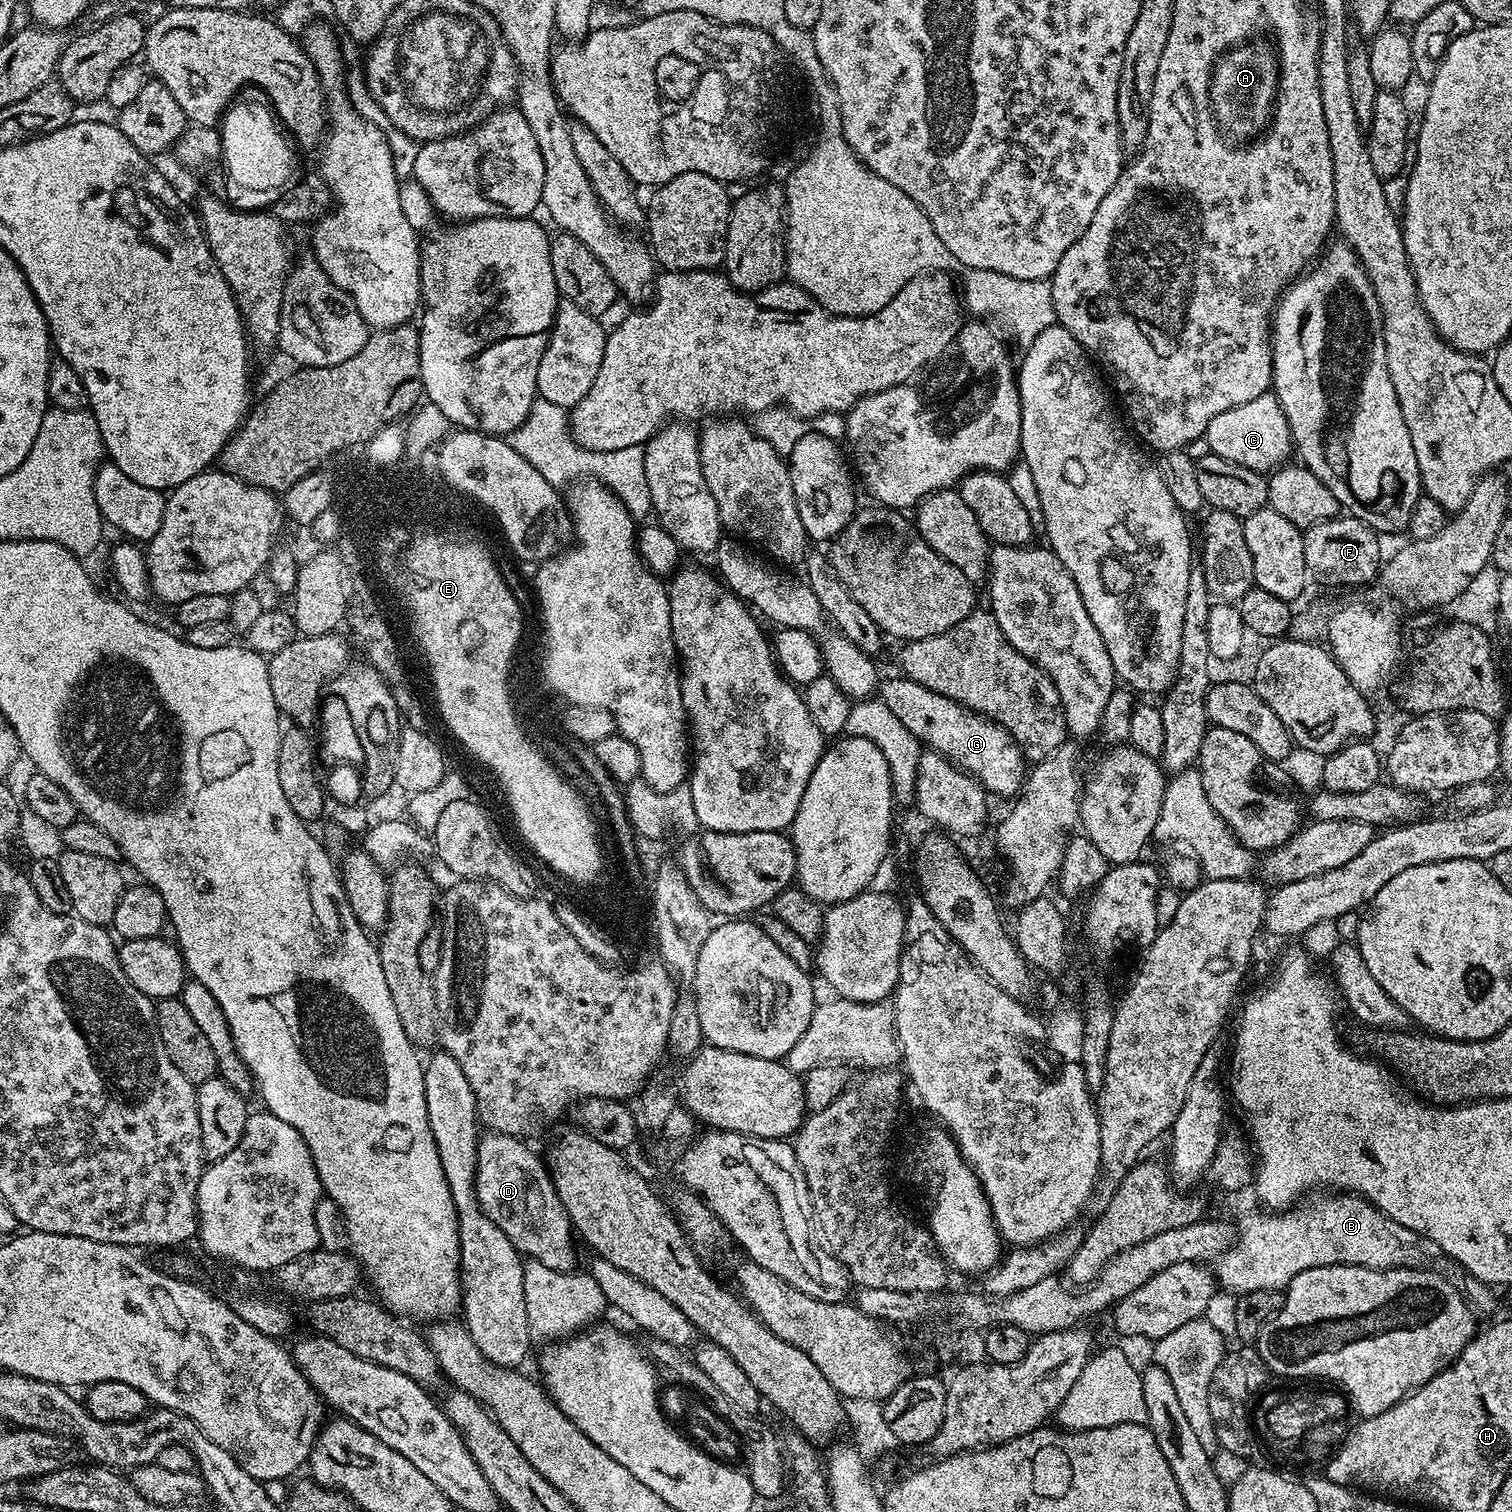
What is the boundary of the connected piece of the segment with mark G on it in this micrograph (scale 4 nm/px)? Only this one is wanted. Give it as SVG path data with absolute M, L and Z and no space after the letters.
M897 675L896 684L886 679L879 685L878 698L894 710L902 721L902 726L914 734L921 745L944 756L976 781L985 793L996 796L1015 797L1023 789L1026 779L1026 761L1016 740L1005 728L963 708L950 698L909 680L907 676Z

